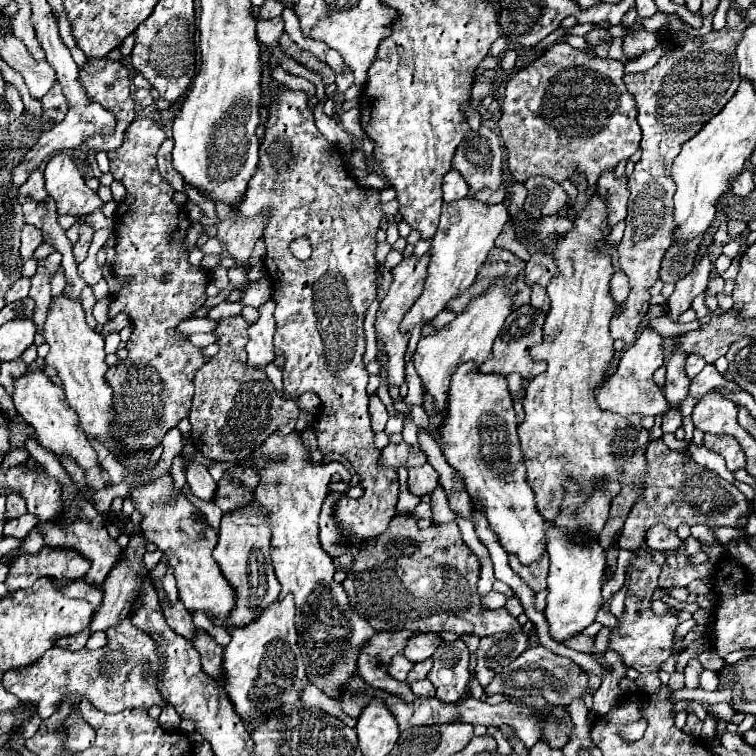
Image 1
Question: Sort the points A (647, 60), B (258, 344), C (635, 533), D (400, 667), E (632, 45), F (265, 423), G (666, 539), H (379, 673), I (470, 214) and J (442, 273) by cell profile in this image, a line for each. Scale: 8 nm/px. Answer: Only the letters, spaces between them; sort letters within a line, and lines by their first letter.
A
B
C
D
E
F
G
H
I J

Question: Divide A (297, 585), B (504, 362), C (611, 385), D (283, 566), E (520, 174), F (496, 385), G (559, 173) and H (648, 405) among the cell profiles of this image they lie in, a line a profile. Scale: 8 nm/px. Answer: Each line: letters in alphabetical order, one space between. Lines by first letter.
A D
B
C H
E G
F

